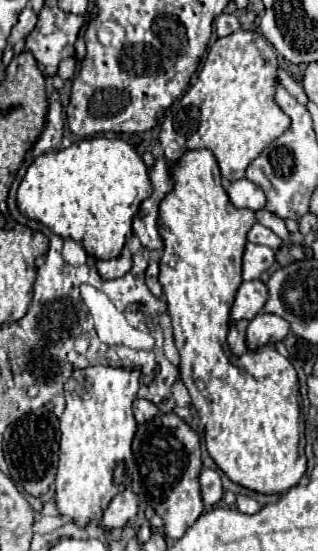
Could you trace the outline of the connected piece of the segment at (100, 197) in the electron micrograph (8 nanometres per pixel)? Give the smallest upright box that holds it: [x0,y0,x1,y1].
[17,137,151,259]

